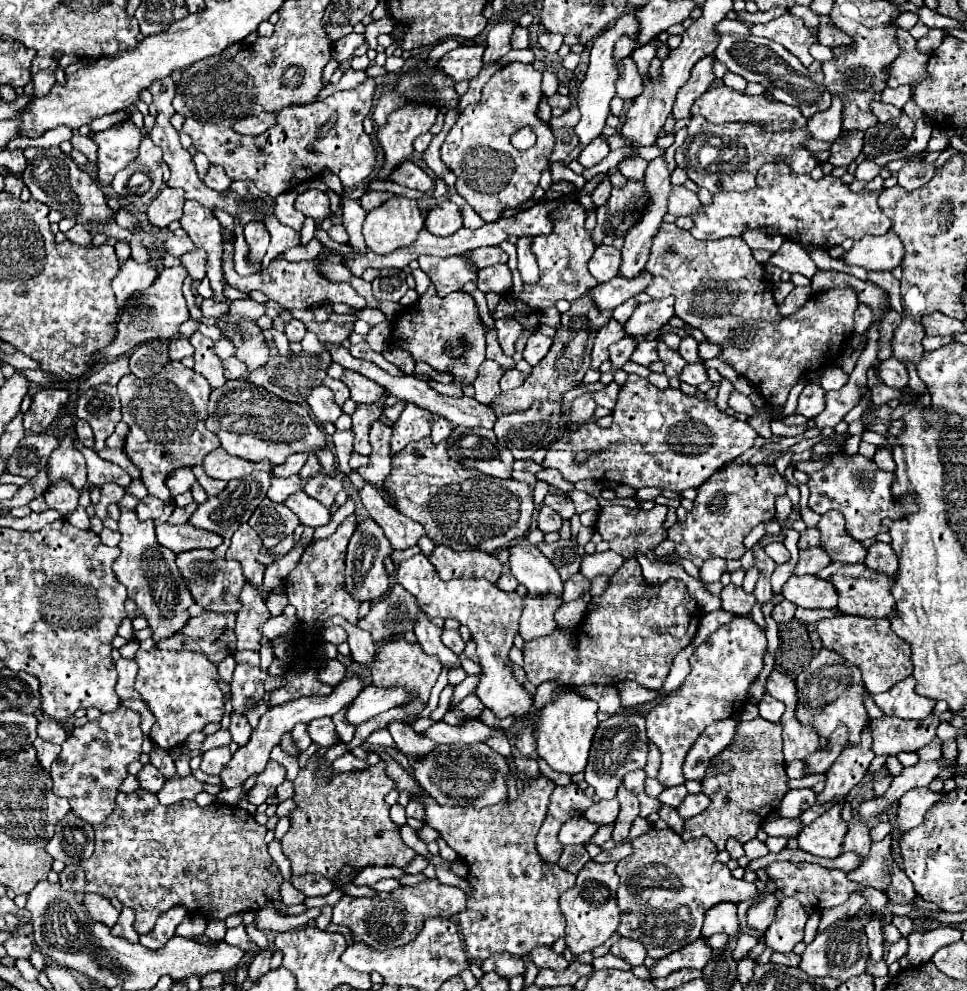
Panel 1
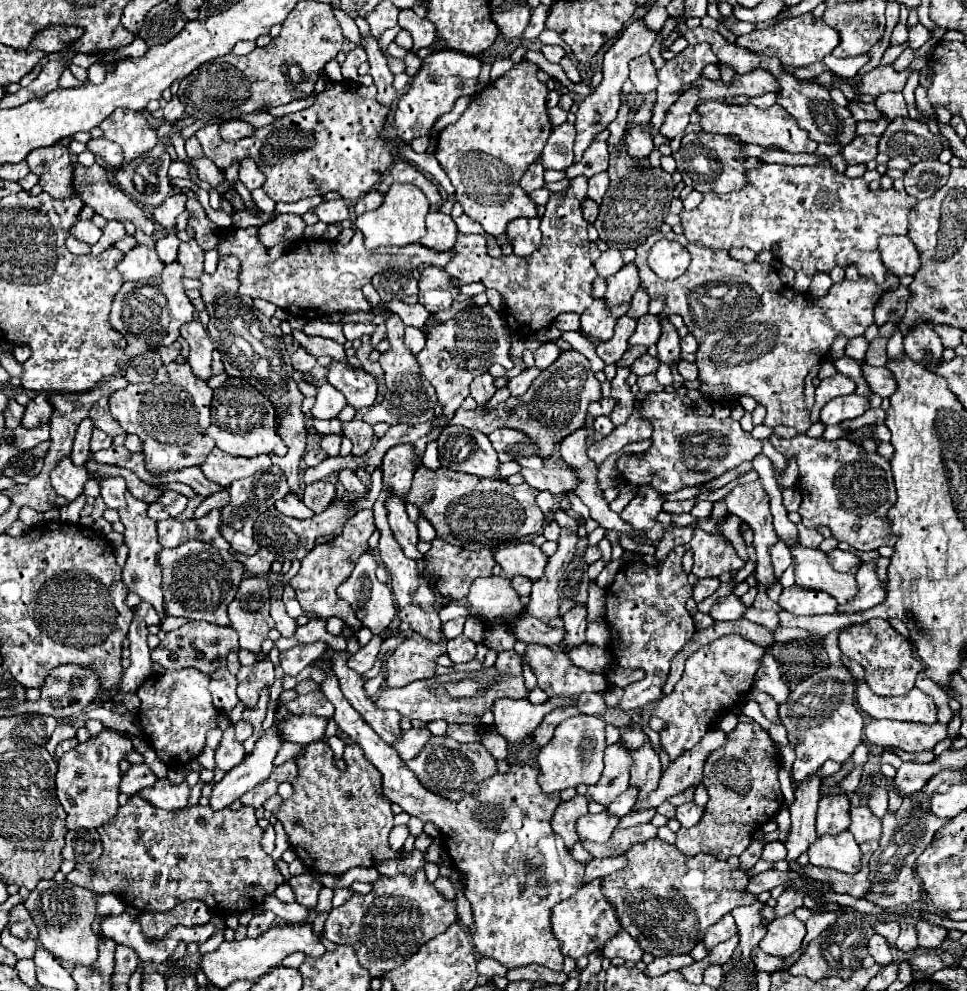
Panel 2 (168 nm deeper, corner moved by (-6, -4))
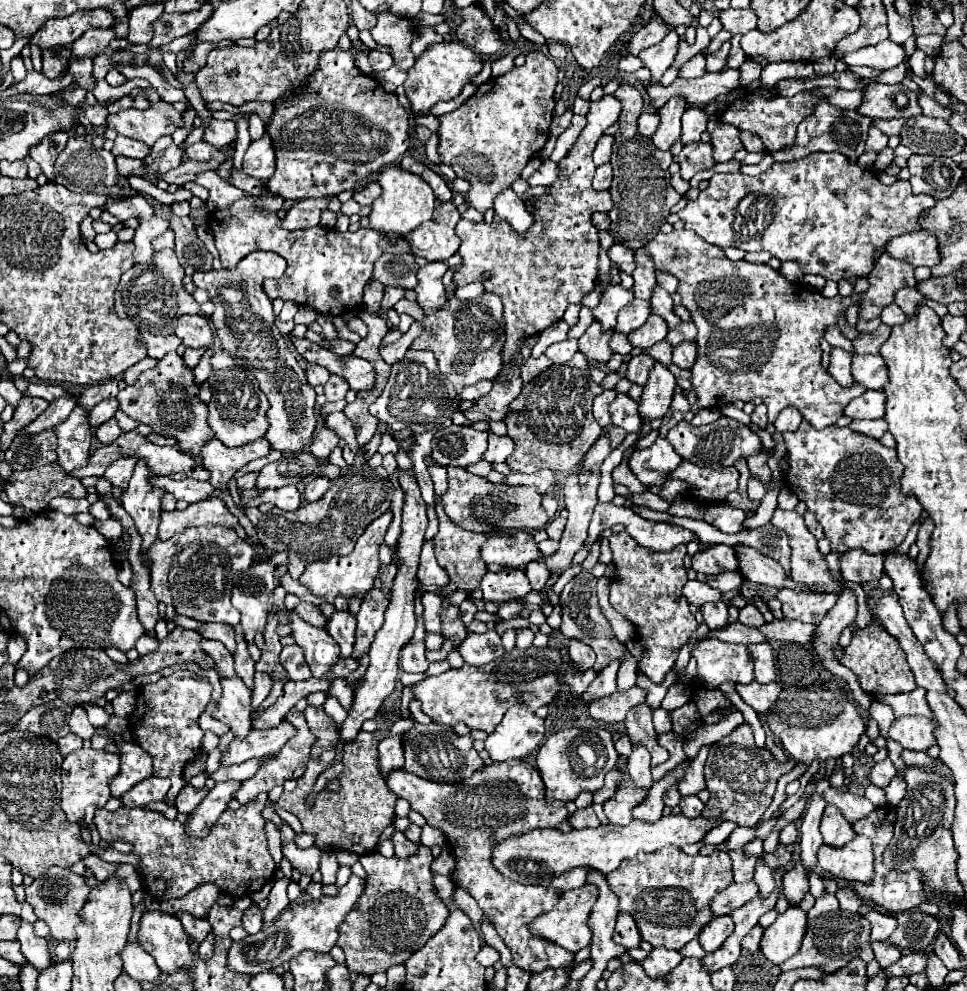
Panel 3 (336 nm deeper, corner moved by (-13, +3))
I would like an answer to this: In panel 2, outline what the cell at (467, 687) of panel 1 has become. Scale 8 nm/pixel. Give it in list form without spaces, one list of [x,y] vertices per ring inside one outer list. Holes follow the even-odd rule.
[[[514,650],[500,652],[494,668],[498,670],[500,676],[522,676],[522,656],[516,654]]]

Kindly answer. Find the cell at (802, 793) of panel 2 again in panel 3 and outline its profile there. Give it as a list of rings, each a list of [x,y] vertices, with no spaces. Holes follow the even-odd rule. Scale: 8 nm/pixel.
[[[795,865],[793,869],[789,869],[783,877],[783,893],[785,899],[789,901],[789,905],[799,905],[801,899],[805,897],[805,893],[809,891],[809,881],[807,881],[807,873],[803,865]]]

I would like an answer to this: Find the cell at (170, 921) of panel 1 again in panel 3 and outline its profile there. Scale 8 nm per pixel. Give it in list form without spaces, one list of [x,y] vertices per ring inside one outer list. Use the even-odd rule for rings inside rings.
[[[205,883],[201,887],[195,887],[193,891],[189,891],[189,895],[181,897],[181,899],[169,899],[161,903],[161,911],[163,913],[177,913],[177,911],[187,911],[193,917],[205,917],[207,911],[211,909],[211,905],[219,899],[217,887],[213,887],[213,883]]]

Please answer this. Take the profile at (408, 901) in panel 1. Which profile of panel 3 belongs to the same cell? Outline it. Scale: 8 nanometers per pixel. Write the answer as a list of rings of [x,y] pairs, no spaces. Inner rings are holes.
[[[419,843],[417,853],[407,859],[365,855],[359,861],[367,871],[369,881],[357,907],[353,907],[339,925],[337,945],[345,953],[349,971],[357,975],[373,975],[407,961],[417,949],[421,949],[427,939],[445,925],[449,909],[433,893],[433,855],[423,843]]]

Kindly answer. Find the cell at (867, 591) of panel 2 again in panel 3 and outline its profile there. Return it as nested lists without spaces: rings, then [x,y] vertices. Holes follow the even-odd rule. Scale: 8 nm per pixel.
[[[845,589],[845,591],[841,593],[837,605],[835,605],[835,607],[825,615],[825,619],[817,625],[817,637],[815,637],[815,641],[813,641],[813,649],[815,649],[815,653],[817,653],[819,661],[821,661],[821,665],[823,665],[829,673],[833,673],[835,677],[843,679],[843,681],[849,685],[851,693],[853,693],[853,701],[855,701],[857,705],[861,705],[861,709],[867,711],[867,709],[871,707],[871,703],[873,703],[871,695],[867,695],[867,693],[861,689],[861,685],[859,685],[857,677],[853,675],[853,671],[841,667],[839,661],[835,659],[835,655],[833,655],[833,649],[839,645],[839,635],[841,635],[841,631],[855,621],[855,609],[857,609],[857,599],[855,599],[855,595],[853,595],[849,589]]]

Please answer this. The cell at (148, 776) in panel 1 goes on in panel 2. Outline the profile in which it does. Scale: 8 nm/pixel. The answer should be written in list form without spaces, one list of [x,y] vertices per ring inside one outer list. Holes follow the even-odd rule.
[[[132,764],[132,768],[122,774],[122,784],[120,784],[120,792],[128,794],[128,796],[134,796],[138,794],[142,788],[148,788],[148,786],[154,786],[158,778],[154,776],[154,772],[146,766],[146,764]]]

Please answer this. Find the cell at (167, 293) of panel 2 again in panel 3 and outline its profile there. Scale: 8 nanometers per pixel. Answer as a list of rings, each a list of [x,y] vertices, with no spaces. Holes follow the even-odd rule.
[[[163,249],[159,251],[155,257],[153,257],[153,263],[135,263],[127,273],[121,275],[121,281],[119,281],[119,287],[115,291],[115,309],[117,309],[117,315],[119,317],[127,317],[131,319],[137,329],[143,329],[147,333],[157,333],[157,335],[169,335],[175,331],[175,325],[177,325],[177,319],[181,315],[193,315],[199,311],[199,305],[197,301],[185,291],[181,279],[183,279],[183,267],[179,265],[177,261],[177,255],[173,249]]]

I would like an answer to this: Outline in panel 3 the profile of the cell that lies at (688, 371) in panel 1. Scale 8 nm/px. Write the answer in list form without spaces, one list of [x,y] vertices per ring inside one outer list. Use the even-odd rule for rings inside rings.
[[[681,343],[673,347],[673,363],[683,369],[691,369],[691,365],[697,359],[697,347],[695,343]]]

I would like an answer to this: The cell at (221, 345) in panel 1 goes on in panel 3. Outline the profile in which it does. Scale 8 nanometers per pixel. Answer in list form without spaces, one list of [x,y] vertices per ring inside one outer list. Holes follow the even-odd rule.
[[[205,353],[203,357],[201,357],[201,363],[195,367],[195,379],[197,379],[197,385],[203,385],[205,381],[207,381],[207,377],[211,375],[211,367],[209,367],[209,359],[211,359],[211,355],[213,353]]]

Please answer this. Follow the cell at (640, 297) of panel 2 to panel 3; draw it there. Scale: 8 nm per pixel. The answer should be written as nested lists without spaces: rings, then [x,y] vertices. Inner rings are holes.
[[[643,249],[635,251],[635,271],[633,271],[633,279],[635,279],[635,295],[639,295],[641,299],[649,301],[651,299],[651,287],[657,283],[655,281],[655,265],[653,259],[649,259],[649,253]]]

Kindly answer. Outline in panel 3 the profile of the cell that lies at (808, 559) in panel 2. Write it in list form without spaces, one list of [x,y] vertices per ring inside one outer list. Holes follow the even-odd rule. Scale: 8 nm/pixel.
[[[775,509],[771,523],[783,529],[791,541],[791,579],[797,583],[807,583],[819,591],[839,593],[843,587],[827,571],[825,557],[817,551],[817,539],[807,531],[803,517],[797,511]]]

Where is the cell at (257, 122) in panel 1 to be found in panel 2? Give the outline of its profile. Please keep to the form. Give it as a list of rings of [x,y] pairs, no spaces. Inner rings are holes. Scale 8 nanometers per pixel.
[[[228,120],[220,126],[220,134],[224,140],[240,140],[240,138],[246,138],[250,134],[254,134],[256,128],[244,120]]]

